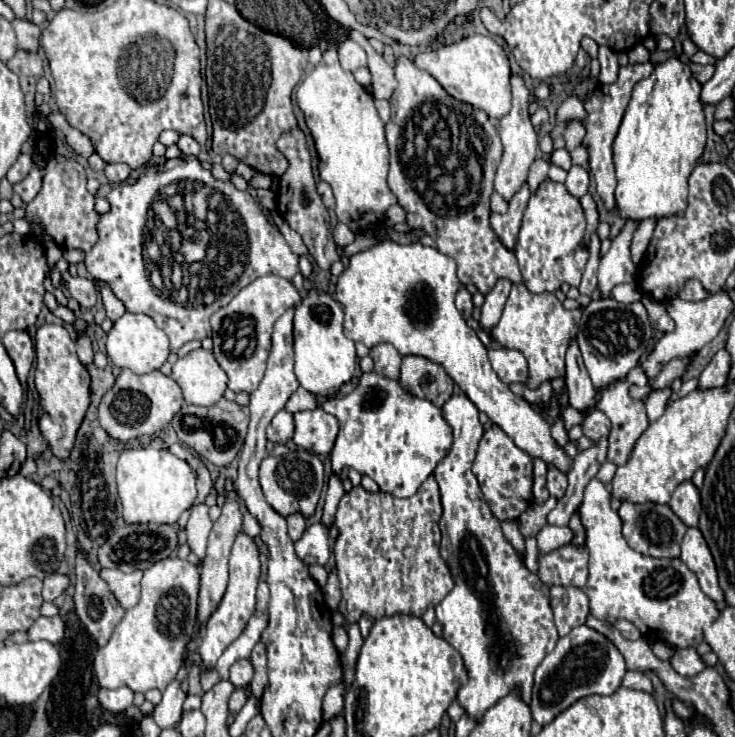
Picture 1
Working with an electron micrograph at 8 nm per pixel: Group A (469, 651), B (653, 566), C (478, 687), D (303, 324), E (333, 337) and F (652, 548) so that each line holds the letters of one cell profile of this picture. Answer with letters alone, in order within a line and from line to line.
A C
B
D E
F

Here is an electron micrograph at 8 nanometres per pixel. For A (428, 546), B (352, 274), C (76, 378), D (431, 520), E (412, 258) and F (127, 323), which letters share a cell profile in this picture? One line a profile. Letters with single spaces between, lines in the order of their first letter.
A D
B E
C
F

